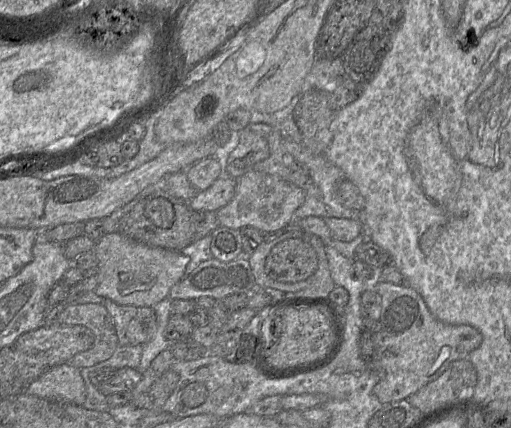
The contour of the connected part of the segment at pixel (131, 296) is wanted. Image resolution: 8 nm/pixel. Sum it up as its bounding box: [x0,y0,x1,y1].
[94,232,189,307]

